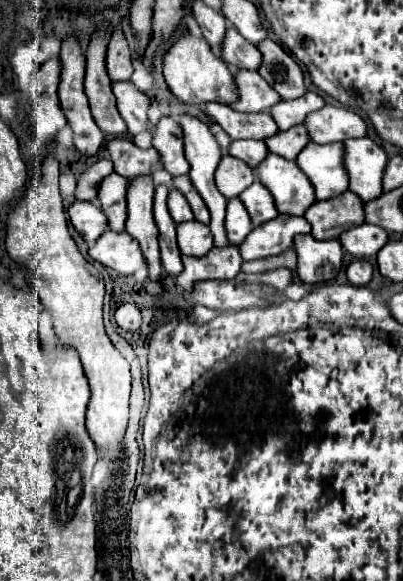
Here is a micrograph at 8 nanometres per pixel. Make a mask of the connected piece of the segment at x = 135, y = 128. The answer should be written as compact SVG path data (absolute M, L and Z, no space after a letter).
M111 82L111 90L117 98L117 110L125 120L129 134L135 136L147 130L147 106L149 98L139 92L133 82Z

